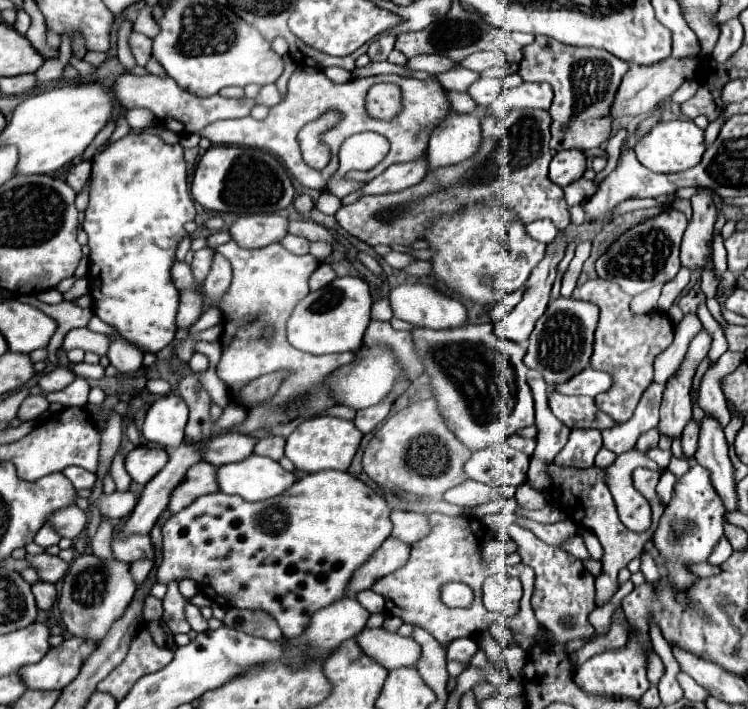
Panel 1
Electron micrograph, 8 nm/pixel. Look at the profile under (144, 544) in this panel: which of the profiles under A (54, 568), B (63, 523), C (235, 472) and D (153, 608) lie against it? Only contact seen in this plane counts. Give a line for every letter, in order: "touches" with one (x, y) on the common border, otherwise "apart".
A: apart
B: apart
C: apart
D: apart

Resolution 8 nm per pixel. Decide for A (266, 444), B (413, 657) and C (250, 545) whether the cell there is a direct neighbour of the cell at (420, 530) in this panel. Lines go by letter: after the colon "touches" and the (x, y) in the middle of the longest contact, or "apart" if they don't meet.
A: apart
B: apart
C: touches (391, 521)

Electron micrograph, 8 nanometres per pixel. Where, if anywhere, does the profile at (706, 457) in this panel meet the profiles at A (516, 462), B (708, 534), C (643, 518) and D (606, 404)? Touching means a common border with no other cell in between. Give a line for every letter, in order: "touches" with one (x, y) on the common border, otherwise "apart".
A: apart
B: touches (713, 484)
C: apart
D: apart

